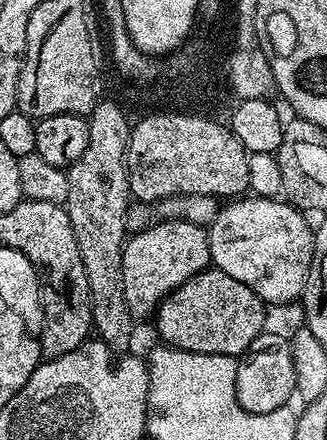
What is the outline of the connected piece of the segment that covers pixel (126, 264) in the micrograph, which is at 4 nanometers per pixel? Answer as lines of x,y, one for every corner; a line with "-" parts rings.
158,219
157,224
150,228
142,227
125,241
125,249
121,252
121,281
123,282
123,298
127,302
127,310
133,315
134,321
141,322
144,316
152,317
157,305
169,295
173,289
187,282
210,267
209,233
202,225
192,224
186,220

